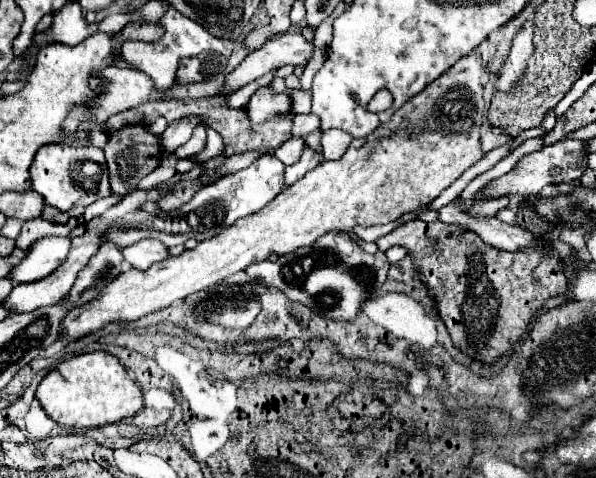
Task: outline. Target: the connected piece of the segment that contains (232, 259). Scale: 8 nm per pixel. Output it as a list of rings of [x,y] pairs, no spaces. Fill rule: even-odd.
[[[472,50],[468,56],[460,58],[448,72],[444,72],[444,74],[442,74],[440,78],[436,78],[430,86],[426,86],[418,96],[414,96],[408,104],[404,104],[404,106],[392,116],[392,120],[390,120],[388,124],[384,124],[382,128],[378,128],[378,132],[372,132],[368,138],[362,138],[362,140],[352,140],[350,146],[346,148],[346,152],[342,154],[342,158],[338,158],[338,160],[324,160],[322,164],[318,164],[318,166],[316,166],[314,170],[310,170],[302,180],[298,180],[298,182],[292,184],[290,188],[282,190],[282,192],[268,204],[268,208],[262,208],[262,212],[256,212],[254,216],[246,216],[246,218],[238,220],[238,224],[232,224],[230,228],[226,228],[226,232],[220,232],[218,236],[212,236],[210,240],[198,242],[198,246],[196,246],[194,250],[186,250],[186,252],[180,254],[180,256],[172,256],[172,258],[164,260],[162,264],[154,264],[152,268],[148,268],[148,270],[144,270],[144,272],[132,268],[132,270],[128,270],[126,274],[124,274],[124,272],[118,274],[106,288],[102,288],[102,292],[100,292],[92,302],[78,306],[78,308],[70,310],[68,316],[64,316],[60,340],[80,340],[80,338],[84,338],[84,336],[88,336],[88,334],[98,332],[100,328],[104,328],[104,326],[110,324],[110,322],[136,322],[136,320],[140,320],[140,318],[144,318],[144,316],[148,316],[148,314],[152,314],[152,312],[156,312],[156,310],[162,310],[162,308],[166,308],[166,306],[170,306],[170,304],[182,300],[182,298],[186,298],[188,294],[194,294],[194,292],[200,292],[200,290],[210,288],[210,286],[216,284],[218,280],[224,280],[224,278],[228,278],[230,274],[244,270],[244,268],[246,268],[248,264],[252,264],[252,262],[266,260],[268,254],[272,254],[272,252],[276,252],[276,254],[282,256],[282,254],[286,254],[286,252],[294,252],[296,248],[312,246],[320,236],[324,236],[324,234],[328,234],[328,232],[338,232],[338,230],[340,230],[340,232],[352,232],[356,226],[370,228],[370,226],[378,226],[378,224],[388,224],[388,222],[394,222],[396,218],[400,218],[400,216],[406,214],[406,212],[412,212],[412,210],[416,210],[416,208],[420,208],[420,206],[424,206],[424,204],[430,204],[442,190],[446,190],[454,180],[458,180],[470,166],[474,166],[478,160],[482,160],[482,158],[486,156],[486,152],[484,152],[482,146],[480,146],[480,126],[482,126],[484,114],[486,114],[486,106],[484,106],[484,86],[482,86],[482,76],[484,76],[484,74],[486,74],[486,62],[482,62],[480,56],[478,56],[478,52]]]

